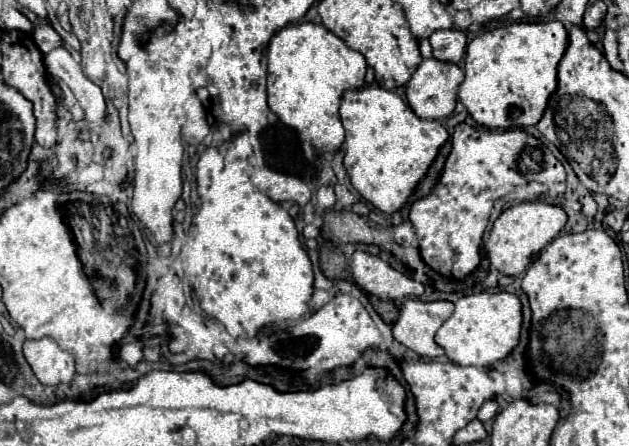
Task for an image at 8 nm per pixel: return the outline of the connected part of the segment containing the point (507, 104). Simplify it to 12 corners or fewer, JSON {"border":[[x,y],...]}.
{"border":[[567,31],[477,35],[457,97],[487,129],[535,125]]}

